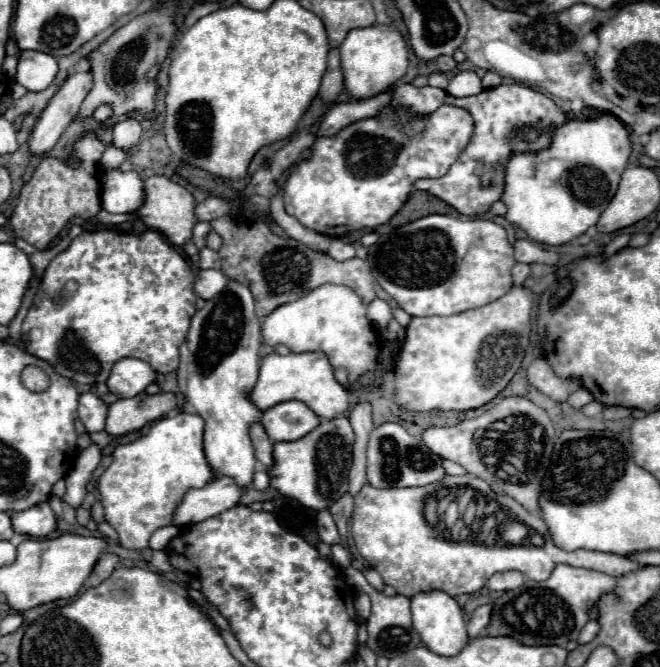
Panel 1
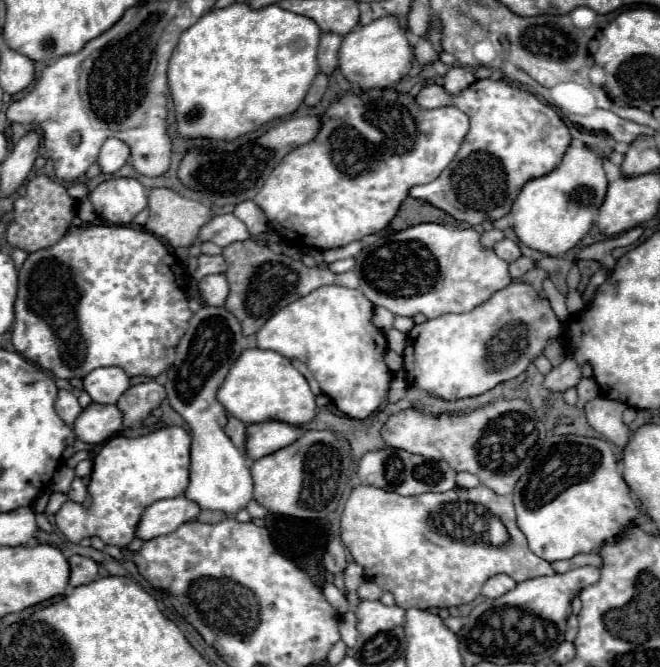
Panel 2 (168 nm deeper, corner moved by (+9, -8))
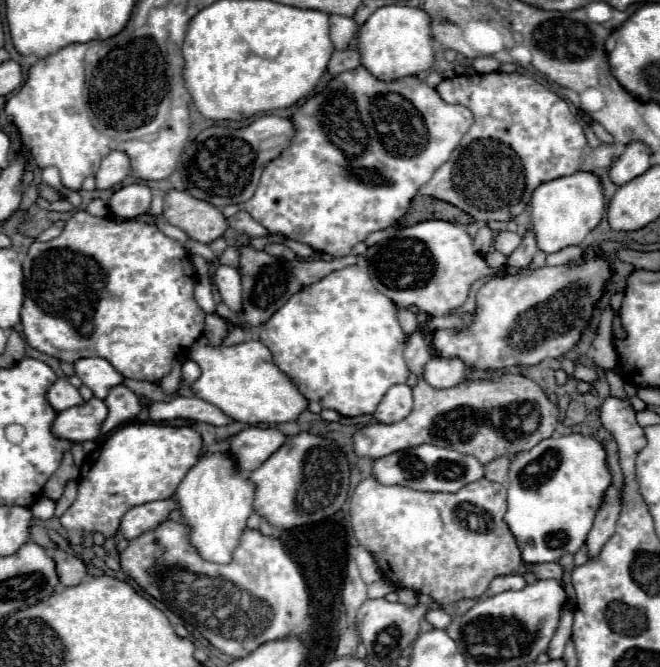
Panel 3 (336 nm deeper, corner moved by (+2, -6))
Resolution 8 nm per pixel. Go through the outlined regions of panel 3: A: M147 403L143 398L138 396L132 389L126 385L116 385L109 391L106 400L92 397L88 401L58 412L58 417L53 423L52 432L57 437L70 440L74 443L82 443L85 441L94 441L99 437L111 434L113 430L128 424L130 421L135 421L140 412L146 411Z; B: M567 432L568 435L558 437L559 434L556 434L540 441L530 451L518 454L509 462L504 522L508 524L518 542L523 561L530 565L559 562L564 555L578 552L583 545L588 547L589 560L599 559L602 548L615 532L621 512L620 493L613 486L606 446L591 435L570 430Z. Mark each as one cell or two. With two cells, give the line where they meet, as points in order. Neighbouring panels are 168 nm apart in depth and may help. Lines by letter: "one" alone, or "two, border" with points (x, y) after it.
A: two, border (105, 400), (108, 412), (101, 424), (100, 432), (103, 435)
B: two, border (612, 486), (603, 494), (602, 502), (593, 518), (585, 544)

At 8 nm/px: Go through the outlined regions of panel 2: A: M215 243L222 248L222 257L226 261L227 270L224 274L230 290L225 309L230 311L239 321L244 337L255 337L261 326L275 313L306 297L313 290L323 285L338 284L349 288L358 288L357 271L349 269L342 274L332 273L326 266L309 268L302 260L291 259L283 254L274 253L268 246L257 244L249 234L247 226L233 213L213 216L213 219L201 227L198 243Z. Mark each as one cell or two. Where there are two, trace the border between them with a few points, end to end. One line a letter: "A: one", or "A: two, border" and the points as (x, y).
A: two, border (252, 237), (236, 240), (221, 247)

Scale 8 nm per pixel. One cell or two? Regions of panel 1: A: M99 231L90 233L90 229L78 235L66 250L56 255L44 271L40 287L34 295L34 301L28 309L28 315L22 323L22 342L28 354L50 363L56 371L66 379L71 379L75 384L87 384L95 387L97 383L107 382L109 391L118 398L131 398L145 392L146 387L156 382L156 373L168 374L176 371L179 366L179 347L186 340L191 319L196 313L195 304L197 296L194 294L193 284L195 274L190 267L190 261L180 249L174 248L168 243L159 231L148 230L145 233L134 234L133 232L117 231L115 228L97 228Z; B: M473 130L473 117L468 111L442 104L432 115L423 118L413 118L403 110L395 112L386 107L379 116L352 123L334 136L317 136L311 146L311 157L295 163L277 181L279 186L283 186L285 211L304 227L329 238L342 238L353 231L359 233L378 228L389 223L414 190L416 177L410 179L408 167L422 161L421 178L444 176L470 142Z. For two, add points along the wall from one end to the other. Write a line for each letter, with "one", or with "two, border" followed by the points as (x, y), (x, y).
A: two, border (156, 372), (139, 358), (122, 358), (111, 369), (107, 382)
B: one

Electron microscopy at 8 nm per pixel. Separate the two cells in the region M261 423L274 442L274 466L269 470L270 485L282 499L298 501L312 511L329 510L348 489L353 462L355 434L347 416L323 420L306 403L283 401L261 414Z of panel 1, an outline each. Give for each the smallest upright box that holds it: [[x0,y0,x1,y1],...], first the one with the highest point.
[[261,400,321,443],[269,416,355,511]]

